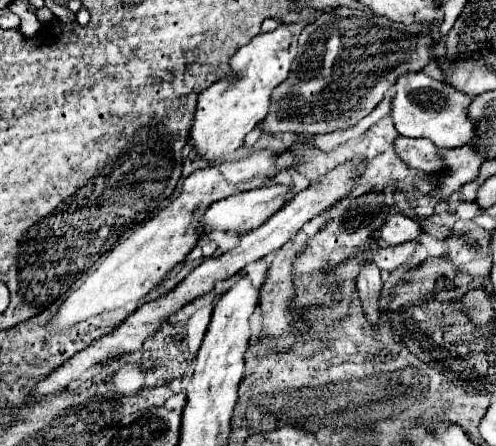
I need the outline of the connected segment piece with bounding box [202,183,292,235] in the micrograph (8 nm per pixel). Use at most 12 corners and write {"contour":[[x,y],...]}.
{"contour":[[266,185],[212,203],[202,235],[248,233],[288,203],[292,185]]}

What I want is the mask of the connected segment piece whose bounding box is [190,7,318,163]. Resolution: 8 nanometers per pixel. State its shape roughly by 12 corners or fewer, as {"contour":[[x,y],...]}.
{"contour":[[298,7],[198,95],[196,153],[220,163],[264,119],[314,7]]}

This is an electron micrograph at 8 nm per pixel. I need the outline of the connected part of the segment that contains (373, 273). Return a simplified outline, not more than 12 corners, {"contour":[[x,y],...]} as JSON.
{"contour":[[360,263],[358,293],[368,323],[378,325],[382,279],[374,263]]}

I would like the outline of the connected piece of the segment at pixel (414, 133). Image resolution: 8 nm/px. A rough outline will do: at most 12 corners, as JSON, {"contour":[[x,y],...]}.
{"contour":[[422,71],[402,75],[400,135],[476,147],[466,93]]}

